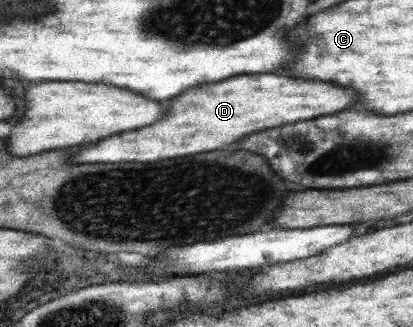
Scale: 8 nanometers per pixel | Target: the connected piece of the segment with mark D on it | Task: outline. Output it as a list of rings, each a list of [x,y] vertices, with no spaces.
[[[242,75],[226,79],[220,83],[202,85],[184,91],[167,103],[168,115],[152,127],[142,127],[136,133],[110,135],[96,145],[80,149],[72,161],[74,163],[118,163],[118,161],[138,161],[154,163],[158,159],[174,159],[204,151],[214,151],[222,145],[230,145],[240,137],[247,137],[256,131],[272,130],[296,122],[305,122],[322,115],[332,115],[352,105],[358,95],[352,89],[334,87],[322,81],[290,79],[282,75]]]

